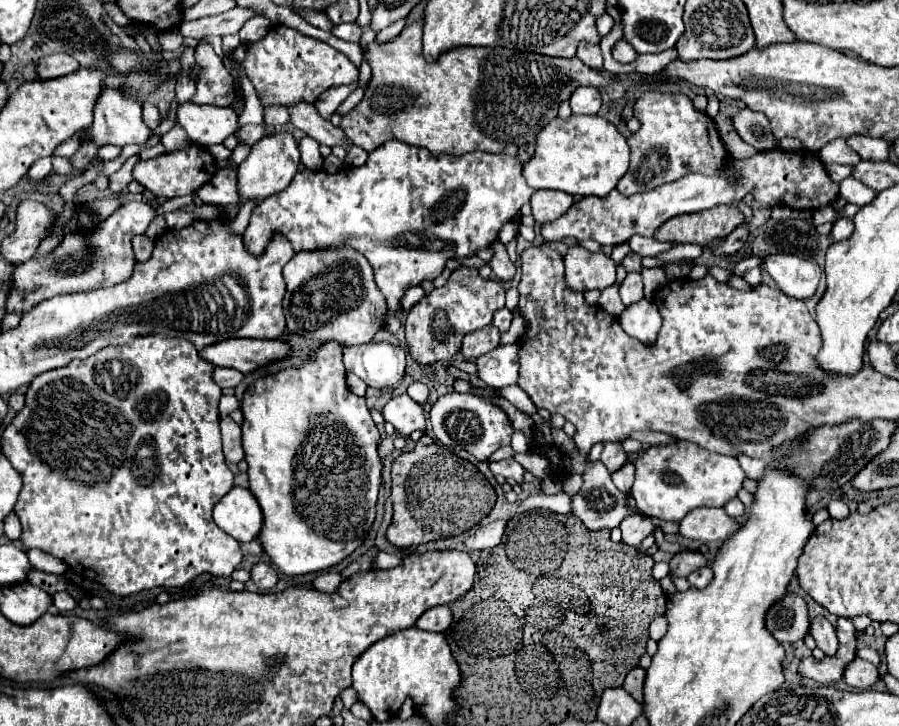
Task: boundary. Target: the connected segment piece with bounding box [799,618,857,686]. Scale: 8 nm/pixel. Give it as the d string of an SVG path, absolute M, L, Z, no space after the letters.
M839 618L839 622L849 622L849 642L839 644L839 650L837 650L837 656L835 658L817 660L817 658L809 656L809 658L801 660L801 664L799 664L799 674L801 676L811 678L811 680L815 680L819 684L825 684L825 686L841 680L843 670L855 658L857 638L855 638L855 628L853 628L853 622L851 620Z

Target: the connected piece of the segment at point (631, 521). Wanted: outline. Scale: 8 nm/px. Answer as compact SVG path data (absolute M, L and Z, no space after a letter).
M635 514L625 518L625 522L621 522L621 532L623 532L623 542L637 548L643 540L643 536L649 536L653 532L653 524L651 518L643 516L643 514Z

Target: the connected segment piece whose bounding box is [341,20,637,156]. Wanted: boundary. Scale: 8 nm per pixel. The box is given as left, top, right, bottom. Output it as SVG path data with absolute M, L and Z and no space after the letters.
M417 20L413 26L403 28L403 32L389 44L373 42L363 56L369 60L373 78L367 86L363 100L341 118L341 130L345 130L351 144L373 152L389 140L399 140L411 146L429 150L433 156L451 154L463 156L467 152L499 152L507 144L535 144L537 134L557 116L559 104L569 100L573 90L579 86L605 88L611 100L621 100L637 80L631 78L607 78L599 70L585 66L577 56L575 58L553 58L539 56L533 52L519 52L509 48L455 48L445 54L435 64L427 64L421 52L421 26L423 20Z

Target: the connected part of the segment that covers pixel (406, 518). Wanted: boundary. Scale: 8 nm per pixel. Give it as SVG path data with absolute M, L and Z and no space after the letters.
M427 434L417 442L413 452L395 458L391 476L393 520L387 528L387 540L397 548L459 536L477 526L495 504L495 490L487 478L471 462L437 444Z

